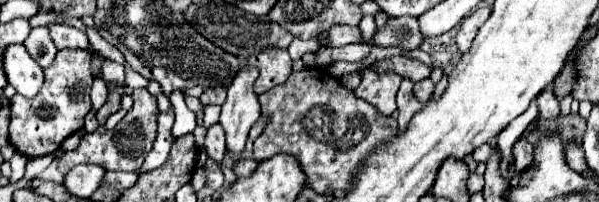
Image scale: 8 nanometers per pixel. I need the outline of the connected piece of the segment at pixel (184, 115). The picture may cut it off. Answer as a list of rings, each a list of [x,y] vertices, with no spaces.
[[[174,89],[169,99],[175,113],[175,122],[172,128],[173,137],[178,138],[184,134],[192,133],[197,125],[196,114],[187,108],[184,93],[180,89]]]

